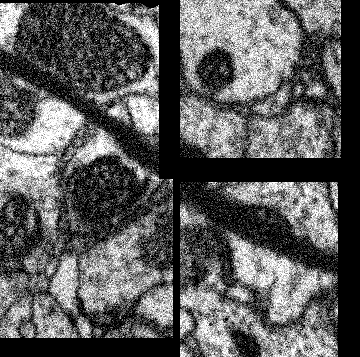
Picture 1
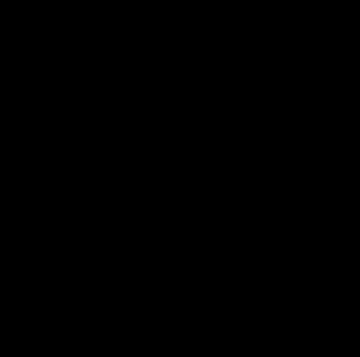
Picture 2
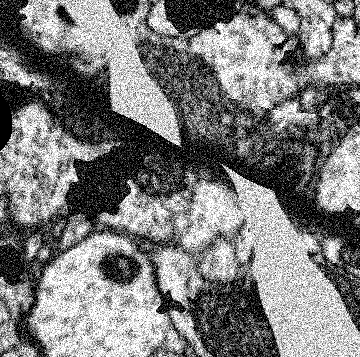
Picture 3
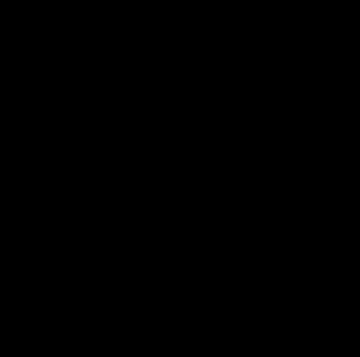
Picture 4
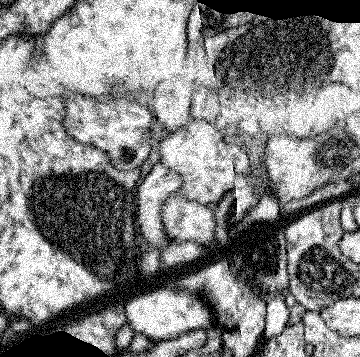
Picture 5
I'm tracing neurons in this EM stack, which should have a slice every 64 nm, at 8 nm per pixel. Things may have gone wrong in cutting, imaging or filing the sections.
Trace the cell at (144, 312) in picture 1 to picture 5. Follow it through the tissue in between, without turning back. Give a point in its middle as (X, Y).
(154, 316)

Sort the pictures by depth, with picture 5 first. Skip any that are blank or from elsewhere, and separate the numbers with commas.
5, 1, 3

